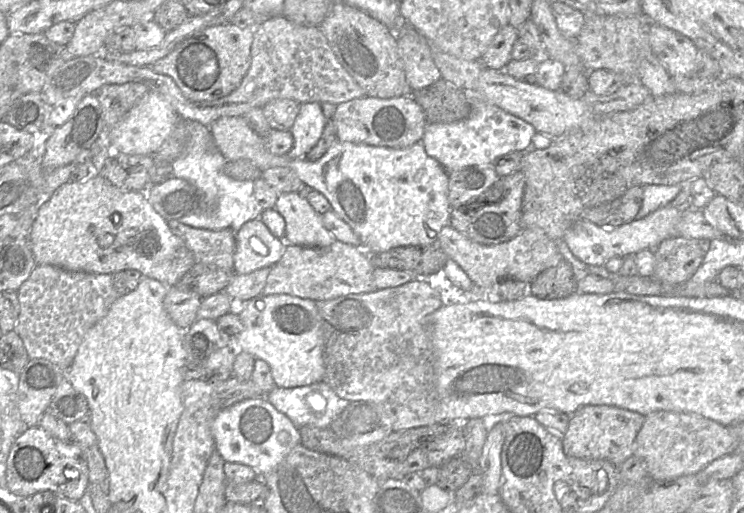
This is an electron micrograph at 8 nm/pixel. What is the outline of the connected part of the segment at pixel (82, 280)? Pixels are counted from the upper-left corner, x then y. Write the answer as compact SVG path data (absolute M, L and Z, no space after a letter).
M48 264L37 265L35 267L30 277L22 284L22 286L17 291L20 303L20 314L14 328L14 331L20 336L23 341L29 359L46 359L65 371L69 369L87 331L107 315L112 304L117 300L118 297L120 297L114 288L112 275L113 274L94 274L82 271L70 271Z

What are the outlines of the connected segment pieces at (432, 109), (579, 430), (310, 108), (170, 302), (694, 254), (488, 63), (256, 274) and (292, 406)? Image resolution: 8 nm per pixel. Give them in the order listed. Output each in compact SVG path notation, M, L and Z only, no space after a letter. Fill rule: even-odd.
M442 77L432 85L412 91L428 123L455 123L469 117L472 99L466 92Z
M586 405L570 417L568 429L562 436L564 452L574 458L608 460L620 465L632 456L634 443L645 421L644 415L609 405Z
M320 103L301 104L295 123L290 129L294 144L287 155L292 159L305 157L320 139L327 122Z
M173 286L164 298L164 307L179 328L188 329L197 320L197 311L202 300L196 292Z
M672 236L654 249L653 278L666 284L684 283L695 274L704 254L698 239Z
M507 24L501 28L480 59L483 66L496 70L504 69L511 61L511 51L518 37L518 29L512 25Z
M264 267L249 274L234 274L223 290L235 303L246 303L262 294L267 283L271 267Z
M324 381L293 388L274 387L267 394L267 400L278 411L285 414L296 427L309 425L317 428L328 428L351 403L339 397Z

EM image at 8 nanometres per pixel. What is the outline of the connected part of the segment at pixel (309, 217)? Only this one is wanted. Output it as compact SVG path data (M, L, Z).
M298 192L280 193L275 209L285 220L284 241L287 244L325 247L337 240L324 226L322 214Z

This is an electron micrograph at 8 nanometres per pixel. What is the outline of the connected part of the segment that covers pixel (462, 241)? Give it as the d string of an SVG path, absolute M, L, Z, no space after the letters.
M448 224L441 230L438 244L449 258L460 265L475 285L483 288L497 285L503 279L515 279L530 284L541 271L559 260L555 240L538 228L524 228L517 236L506 242L484 245L468 238Z

